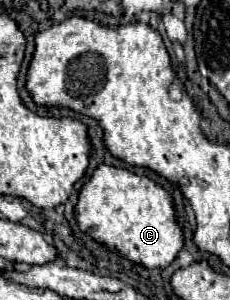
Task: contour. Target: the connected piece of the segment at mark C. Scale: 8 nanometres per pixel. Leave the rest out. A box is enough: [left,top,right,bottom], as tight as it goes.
[75,163,185,269]

